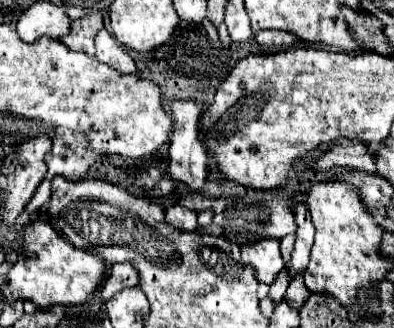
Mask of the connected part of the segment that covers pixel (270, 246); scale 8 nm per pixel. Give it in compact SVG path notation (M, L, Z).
M265 238L255 244L247 244L241 248L241 258L245 264L253 266L257 282L273 284L277 274L283 270L285 262L279 252L279 240L277 238Z

